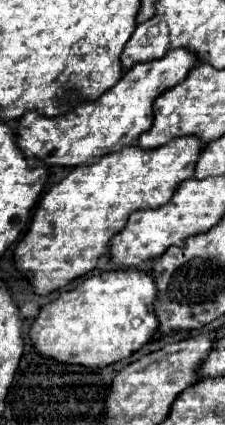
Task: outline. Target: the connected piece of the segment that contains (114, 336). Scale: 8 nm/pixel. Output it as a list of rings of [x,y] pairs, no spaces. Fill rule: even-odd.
[[[118,269],[80,279],[70,291],[44,305],[30,327],[32,347],[38,355],[58,363],[102,369],[122,361],[152,339],[158,329],[154,315],[156,285],[152,275],[144,271]]]

